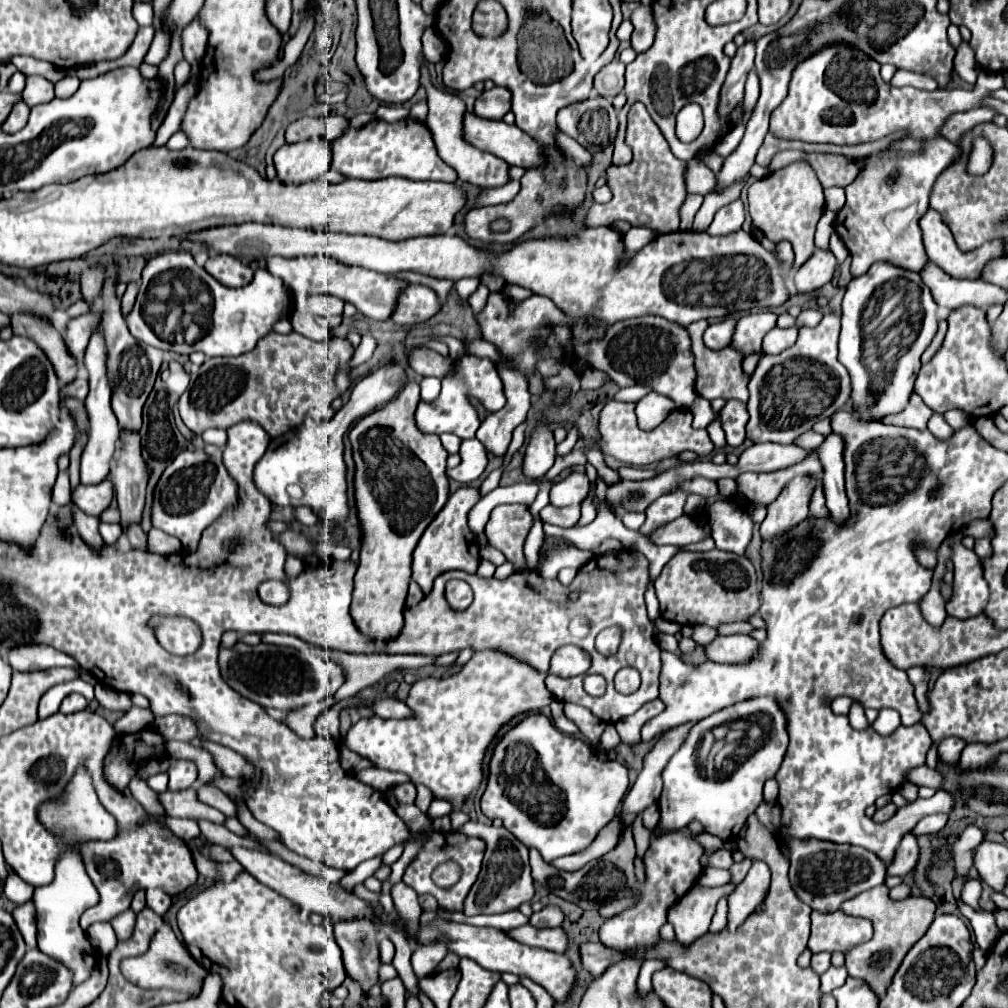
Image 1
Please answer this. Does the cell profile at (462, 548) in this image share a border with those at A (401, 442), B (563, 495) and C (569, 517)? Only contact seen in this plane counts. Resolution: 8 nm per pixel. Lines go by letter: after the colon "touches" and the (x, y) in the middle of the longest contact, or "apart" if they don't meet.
A: touches (422, 534)
B: apart
C: apart

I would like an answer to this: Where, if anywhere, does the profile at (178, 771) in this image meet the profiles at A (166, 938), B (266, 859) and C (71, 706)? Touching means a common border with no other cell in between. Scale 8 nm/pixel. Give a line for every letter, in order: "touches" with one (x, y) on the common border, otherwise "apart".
A: apart
B: apart
C: apart

